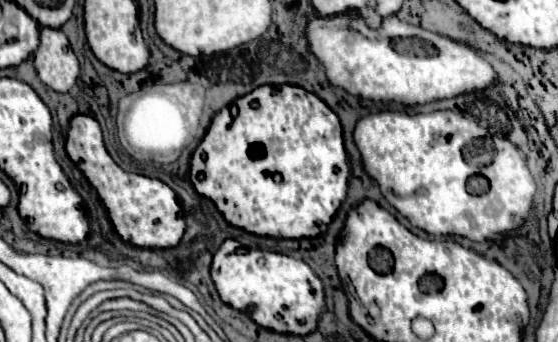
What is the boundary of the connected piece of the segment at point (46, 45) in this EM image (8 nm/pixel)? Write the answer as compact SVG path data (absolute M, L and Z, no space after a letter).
M41 28L41 44L33 56L39 80L55 90L69 92L79 76L79 62L61 30Z

